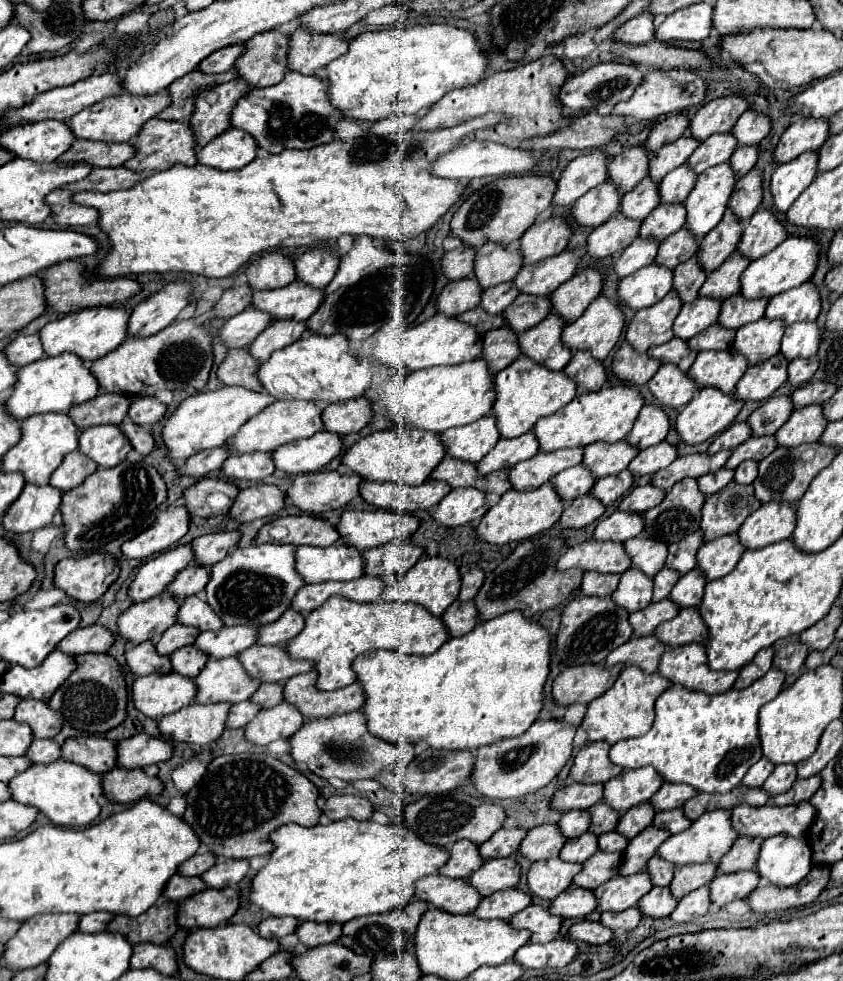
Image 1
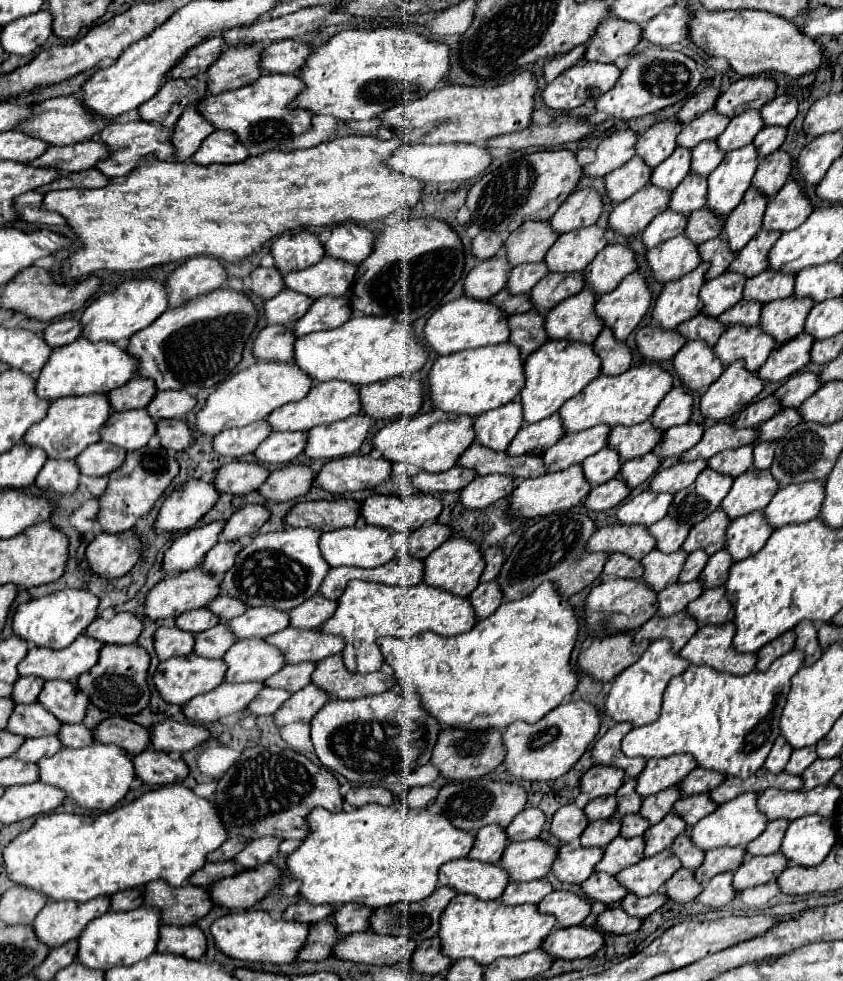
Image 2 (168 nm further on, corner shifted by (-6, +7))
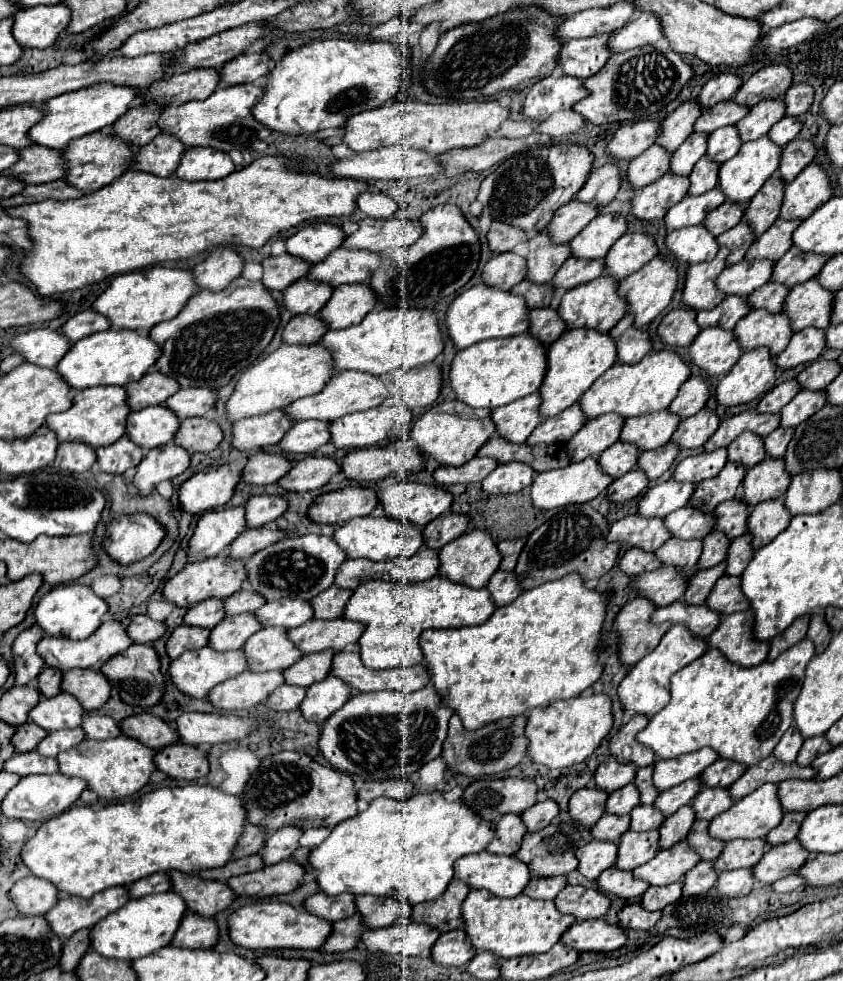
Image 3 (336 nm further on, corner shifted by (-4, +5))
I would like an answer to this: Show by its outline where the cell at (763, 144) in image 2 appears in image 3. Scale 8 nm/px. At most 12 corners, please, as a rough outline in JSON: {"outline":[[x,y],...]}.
{"outline":[[783,117],[769,131],[777,145],[785,147],[799,135],[803,123]]}

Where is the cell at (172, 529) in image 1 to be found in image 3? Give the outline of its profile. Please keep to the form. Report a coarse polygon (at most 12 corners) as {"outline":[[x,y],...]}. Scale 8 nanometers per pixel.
{"outline":[[229,465],[203,471],[179,489],[183,511],[225,505],[241,481]]}

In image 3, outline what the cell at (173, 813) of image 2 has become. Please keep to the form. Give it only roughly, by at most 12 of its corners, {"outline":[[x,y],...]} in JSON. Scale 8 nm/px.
{"outline":[[189,783],[45,821],[21,859],[61,893],[221,867],[241,797]]}

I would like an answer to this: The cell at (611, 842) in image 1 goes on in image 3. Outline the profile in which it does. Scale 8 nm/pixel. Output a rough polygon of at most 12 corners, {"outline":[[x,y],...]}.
{"outline":[[653,805],[631,811],[631,831],[659,829],[665,817]]}

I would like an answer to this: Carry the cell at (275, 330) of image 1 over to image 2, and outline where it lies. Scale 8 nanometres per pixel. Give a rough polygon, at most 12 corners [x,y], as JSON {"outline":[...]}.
{"outline":[[321,297],[293,323],[295,337],[335,329],[351,317],[345,297]]}

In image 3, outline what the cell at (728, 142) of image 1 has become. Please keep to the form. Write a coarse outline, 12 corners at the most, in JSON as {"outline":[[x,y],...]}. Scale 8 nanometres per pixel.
{"outline":[[763,99],[737,123],[743,141],[785,117],[783,99]]}

